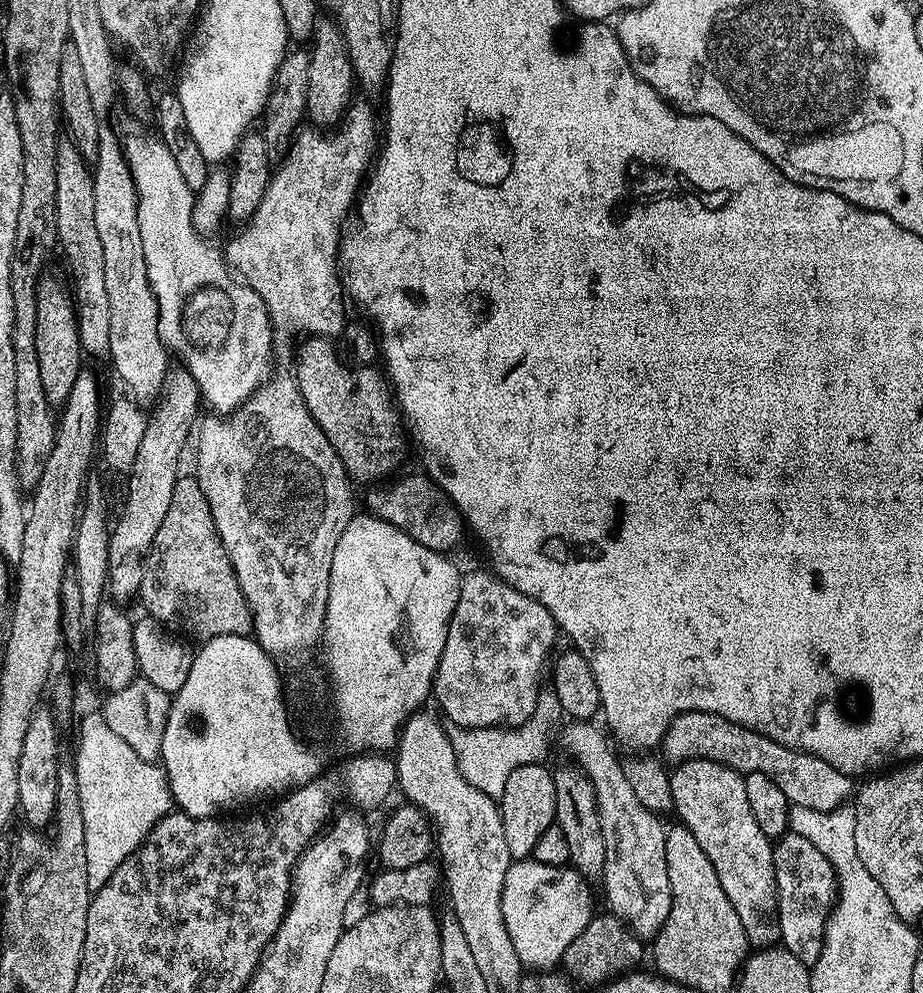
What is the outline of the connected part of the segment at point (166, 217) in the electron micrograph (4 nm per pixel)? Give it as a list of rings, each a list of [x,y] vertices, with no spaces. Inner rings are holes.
[[[132,132],[122,140],[124,146],[124,161],[130,166],[130,174],[134,178],[134,186],[138,194],[138,234],[142,234],[142,254],[146,258],[146,278],[150,278],[150,286],[154,290],[154,298],[158,302],[158,332],[164,343],[164,347],[168,349],[173,357],[180,356],[179,363],[194,378],[194,382],[198,386],[203,403],[208,404],[213,413],[231,414],[240,408],[256,391],[261,388],[264,383],[273,375],[272,372],[272,340],[274,341],[274,325],[272,319],[268,316],[266,306],[262,302],[262,298],[252,287],[245,284],[235,272],[228,266],[227,260],[224,259],[223,251],[219,247],[215,248],[211,244],[209,237],[198,231],[194,226],[194,218],[192,211],[196,205],[194,193],[190,190],[190,186],[186,186],[186,182],[181,176],[175,175],[178,165],[174,162],[174,154],[170,154],[170,150],[164,145],[164,141],[159,135],[148,132]]]

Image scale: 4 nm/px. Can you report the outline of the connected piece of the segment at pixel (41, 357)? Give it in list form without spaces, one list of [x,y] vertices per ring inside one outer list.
[[[51,274],[45,275],[40,281],[40,287],[36,294],[36,309],[38,310],[38,322],[36,323],[35,346],[38,350],[38,371],[42,377],[42,390],[46,390],[46,398],[53,406],[63,406],[70,398],[70,390],[74,390],[74,381],[82,370],[82,362],[86,357],[80,346],[78,334],[78,322],[76,321],[76,305],[67,283],[55,280]]]

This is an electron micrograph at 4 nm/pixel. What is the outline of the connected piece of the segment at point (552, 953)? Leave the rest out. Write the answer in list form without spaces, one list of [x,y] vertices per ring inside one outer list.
[[[531,858],[510,865],[502,886],[502,918],[525,969],[552,970],[563,961],[566,946],[592,921],[594,909],[588,887],[589,881],[571,866],[546,866]]]

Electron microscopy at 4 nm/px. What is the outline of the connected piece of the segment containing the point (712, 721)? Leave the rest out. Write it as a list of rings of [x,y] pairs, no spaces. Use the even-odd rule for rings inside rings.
[[[687,712],[675,716],[662,741],[663,752],[663,759],[672,766],[684,760],[713,760],[741,774],[766,774],[766,778],[770,778],[770,782],[775,782],[782,789],[782,794],[786,794],[789,805],[806,806],[806,810],[829,812],[847,805],[854,792],[853,777],[834,770],[830,762],[822,762],[822,758],[814,754],[782,746],[754,730],[746,730],[746,726],[738,726],[709,712]]]

